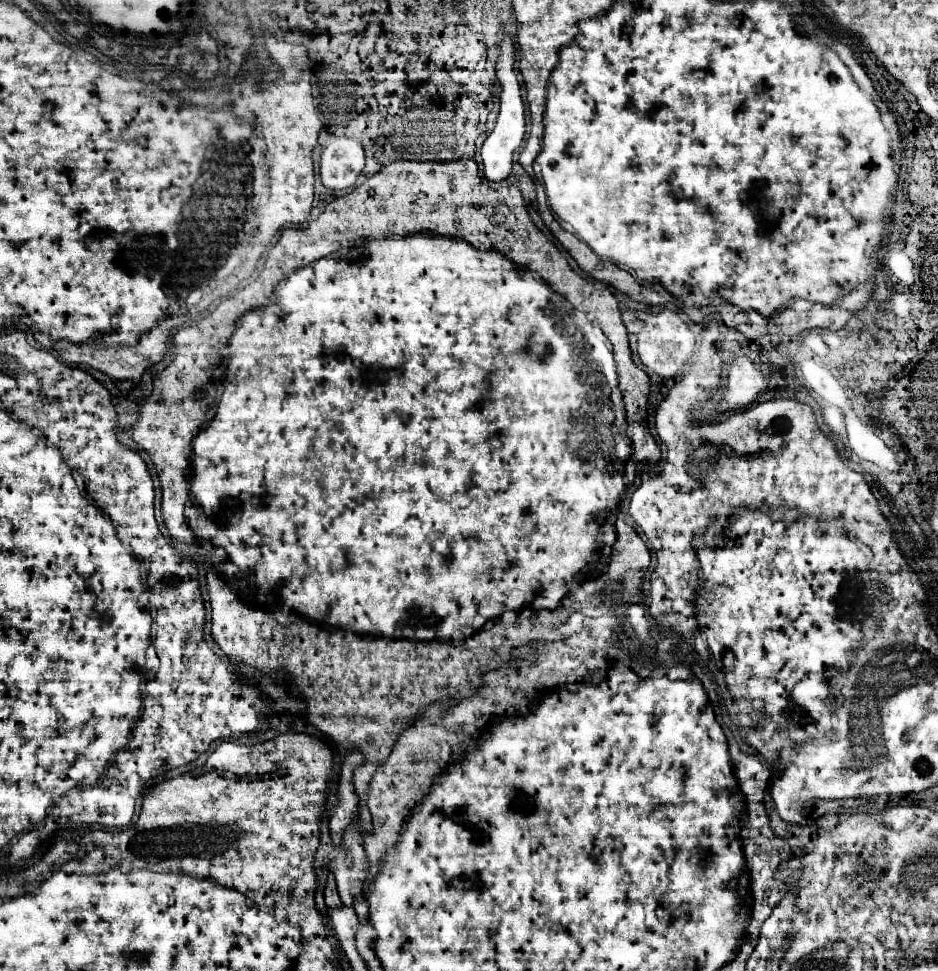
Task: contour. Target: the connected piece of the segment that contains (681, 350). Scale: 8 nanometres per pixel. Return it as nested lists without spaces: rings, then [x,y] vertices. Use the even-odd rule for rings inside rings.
[[[662,309],[660,313],[652,313],[646,319],[638,335],[638,357],[646,369],[654,371],[664,379],[676,377],[682,371],[682,367],[690,361],[692,353],[694,353],[694,335],[678,313],[670,309]]]

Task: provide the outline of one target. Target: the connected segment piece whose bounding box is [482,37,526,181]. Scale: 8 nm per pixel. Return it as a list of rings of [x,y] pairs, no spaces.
[[[504,37],[502,53],[500,53],[500,59],[496,63],[496,75],[498,75],[498,79],[502,83],[502,95],[500,95],[502,107],[500,107],[494,131],[486,137],[486,141],[482,145],[482,165],[484,165],[484,177],[488,181],[504,181],[510,175],[510,171],[512,171],[512,155],[520,147],[520,143],[524,139],[524,133],[526,133],[524,103],[522,103],[520,85],[518,85],[518,79],[516,79],[516,73],[514,73],[512,65],[514,65],[514,47],[512,47],[512,41],[508,37]]]

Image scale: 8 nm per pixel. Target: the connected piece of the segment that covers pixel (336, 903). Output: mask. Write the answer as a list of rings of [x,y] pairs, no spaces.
[[[334,873],[328,875],[328,881],[326,881],[326,907],[332,909],[332,907],[340,907],[342,901],[338,897],[338,889],[336,889],[336,881],[334,881]]]

